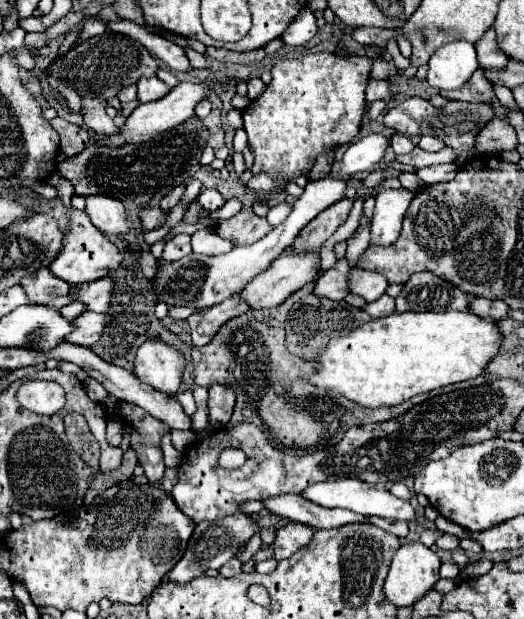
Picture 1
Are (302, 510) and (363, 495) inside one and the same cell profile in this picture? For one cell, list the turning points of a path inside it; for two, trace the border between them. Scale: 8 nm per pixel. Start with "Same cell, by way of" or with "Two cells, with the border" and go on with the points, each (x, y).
Two cells, with the border (300, 494), (300, 497), (306, 498), (309, 502), (317, 503), (317, 506), (351, 510), (351, 512), (364, 514), (372, 519)

